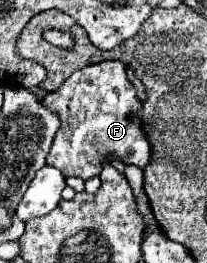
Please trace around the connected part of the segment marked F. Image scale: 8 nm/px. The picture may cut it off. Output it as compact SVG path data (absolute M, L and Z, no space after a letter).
M110 59L110 61L102 61L102 63L88 65L84 69L74 71L62 83L60 89L56 89L54 93L48 93L42 99L42 105L46 105L46 109L54 111L60 117L60 129L54 135L54 143L52 143L52 149L48 153L46 163L50 167L56 167L58 171L62 171L62 175L80 177L80 179L100 175L106 157L108 159L116 157L124 165L136 165L140 169L150 165L152 147L150 147L150 143L142 131L142 121L140 121L142 119L142 101L136 97L136 89L128 81L126 65L122 61Z

